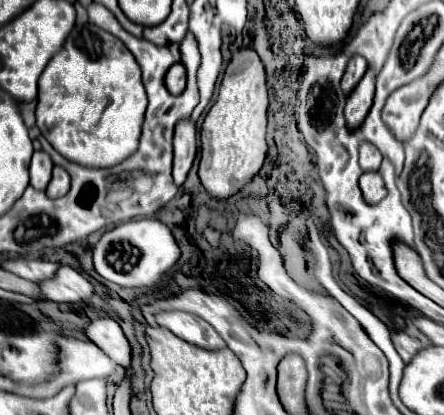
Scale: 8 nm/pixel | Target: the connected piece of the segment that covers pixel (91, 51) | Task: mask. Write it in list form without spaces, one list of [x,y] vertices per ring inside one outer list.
[[[88,23],[72,29],[64,47],[44,69],[38,81],[36,125],[68,161],[90,169],[108,169],[138,149],[146,107],[146,89],[134,55],[120,39]]]

